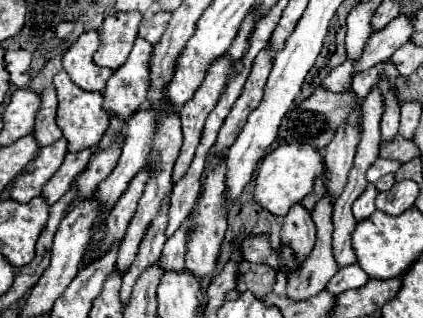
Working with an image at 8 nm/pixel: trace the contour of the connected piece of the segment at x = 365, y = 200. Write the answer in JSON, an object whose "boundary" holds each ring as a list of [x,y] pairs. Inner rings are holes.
{"boundary":[[[368,184],[368,188],[364,190],[364,194],[354,202],[352,212],[354,212],[354,216],[356,216],[358,222],[360,222],[360,220],[366,220],[368,216],[372,216],[372,214],[376,212],[376,206],[374,206],[376,194],[378,194],[376,186],[374,186],[374,184]]]}

